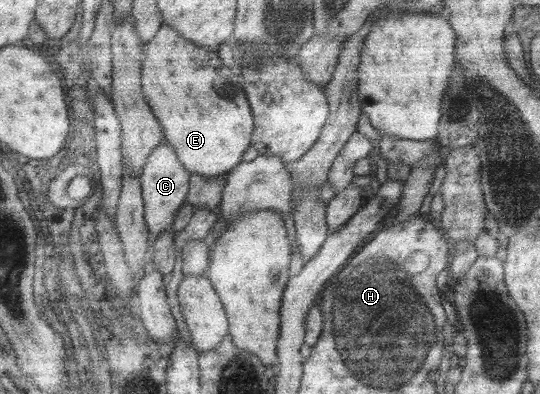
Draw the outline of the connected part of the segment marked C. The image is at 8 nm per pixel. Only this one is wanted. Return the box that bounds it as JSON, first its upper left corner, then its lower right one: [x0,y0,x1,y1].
[139,142,189,241]

